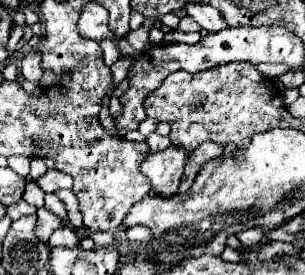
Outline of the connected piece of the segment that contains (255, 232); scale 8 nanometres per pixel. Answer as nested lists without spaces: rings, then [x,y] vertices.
[[[247,229],[237,233],[237,239],[243,243],[245,249],[253,249],[263,241],[263,231],[261,229]]]

